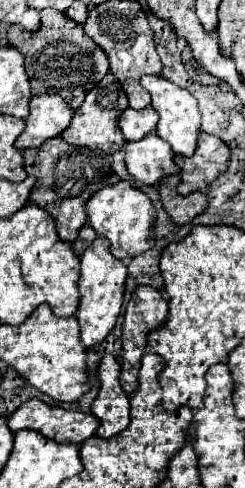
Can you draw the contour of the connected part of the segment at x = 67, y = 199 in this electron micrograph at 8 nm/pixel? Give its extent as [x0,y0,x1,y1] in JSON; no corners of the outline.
[22,136,110,242]

